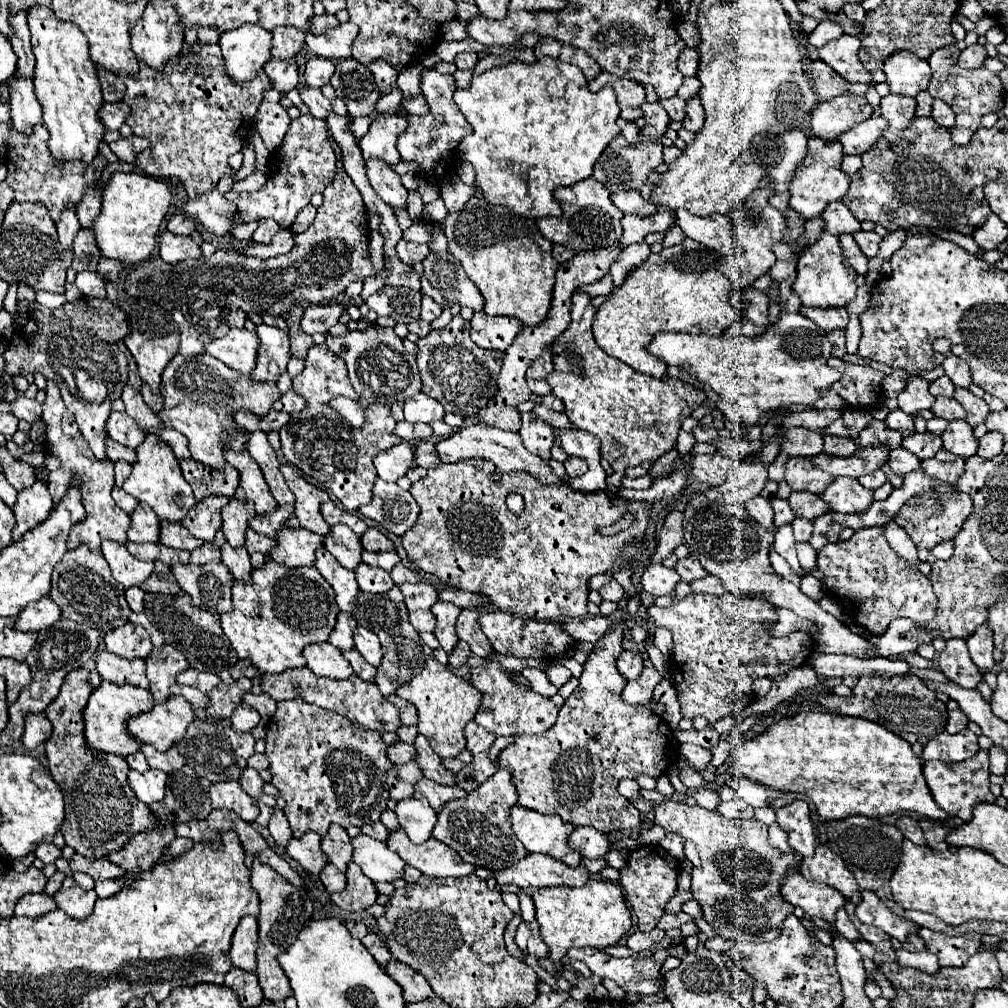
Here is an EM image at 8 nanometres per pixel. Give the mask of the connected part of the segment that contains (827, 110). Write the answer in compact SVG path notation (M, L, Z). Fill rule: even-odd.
M845 95L835 97L831 101L821 101L819 107L813 109L811 129L823 141L835 141L839 135L863 123L873 115L873 107L865 101L865 97Z

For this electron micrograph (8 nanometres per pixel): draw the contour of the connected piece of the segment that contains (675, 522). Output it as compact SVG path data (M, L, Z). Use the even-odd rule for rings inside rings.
M671 511L665 519L665 525L659 533L659 547L655 549L653 557L651 557L649 564L658 564L669 555L673 553L673 549L677 545L685 543L685 537L683 537L683 513L681 511Z

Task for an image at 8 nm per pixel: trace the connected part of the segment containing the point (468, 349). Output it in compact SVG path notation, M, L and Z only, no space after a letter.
M459 315L443 329L431 331L417 341L417 365L423 383L423 393L439 401L447 413L461 417L473 417L487 407L489 399L497 395L497 375L503 363L503 351L485 351L477 347L469 337L471 325Z

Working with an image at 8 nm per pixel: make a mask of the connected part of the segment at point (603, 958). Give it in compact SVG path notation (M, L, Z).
M673 945L673 947L667 947L667 949L659 949L649 959L631 959L631 957L619 959L619 957L611 957L605 951L597 951L597 949L569 949L567 955L571 959L581 959L593 971L593 975L597 975L601 979L605 979L605 977L613 979L623 991L641 993L641 995L655 995L655 993L661 991L661 965L671 955L671 951L685 951L685 947Z

